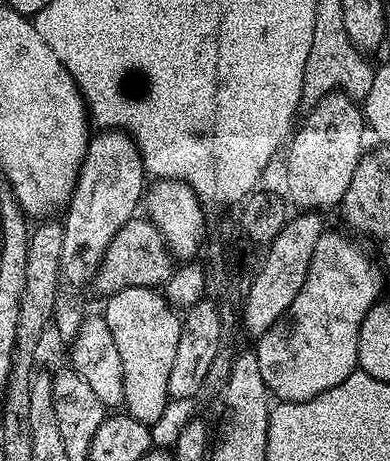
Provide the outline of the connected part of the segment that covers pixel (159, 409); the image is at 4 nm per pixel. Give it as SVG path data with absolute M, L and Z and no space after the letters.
M120 289L118 293L112 294L108 298L109 301L105 305L103 310L103 316L107 327L111 329L111 335L115 335L115 347L119 351L119 359L123 359L123 395L125 396L124 408L127 410L128 416L139 419L143 424L153 427L155 423L165 413L165 404L170 404L171 398L167 391L167 375L171 375L171 363L175 359L175 347L179 347L179 335L181 334L181 322L180 316L176 317L174 306L170 305L165 300L164 296L157 289Z

